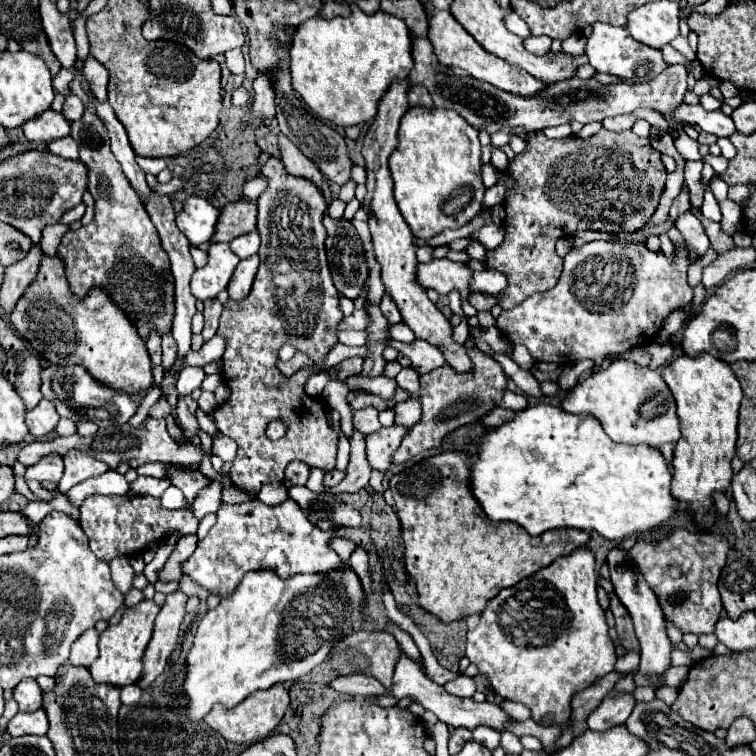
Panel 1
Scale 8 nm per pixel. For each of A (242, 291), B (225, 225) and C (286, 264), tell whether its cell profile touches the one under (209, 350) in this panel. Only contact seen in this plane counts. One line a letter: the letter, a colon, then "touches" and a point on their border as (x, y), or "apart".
A: apart
B: apart
C: touches (225, 343)

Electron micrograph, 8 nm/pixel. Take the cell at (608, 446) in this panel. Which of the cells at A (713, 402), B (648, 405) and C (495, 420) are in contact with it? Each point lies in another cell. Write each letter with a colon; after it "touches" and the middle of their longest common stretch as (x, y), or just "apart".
A: touches (670, 484)
B: touches (604, 429)
C: touches (504, 423)

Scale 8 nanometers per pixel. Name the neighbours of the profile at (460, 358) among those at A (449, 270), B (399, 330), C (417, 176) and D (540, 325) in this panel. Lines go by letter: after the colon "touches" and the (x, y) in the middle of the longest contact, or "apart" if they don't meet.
A: touches (418, 279)
B: touches (410, 328)
C: touches (393, 180)
D: apart

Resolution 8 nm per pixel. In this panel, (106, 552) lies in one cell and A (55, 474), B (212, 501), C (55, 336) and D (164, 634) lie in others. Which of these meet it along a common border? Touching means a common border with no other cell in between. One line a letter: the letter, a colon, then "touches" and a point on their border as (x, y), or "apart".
A: apart
B: touches (194, 515)
C: apart
D: apart

